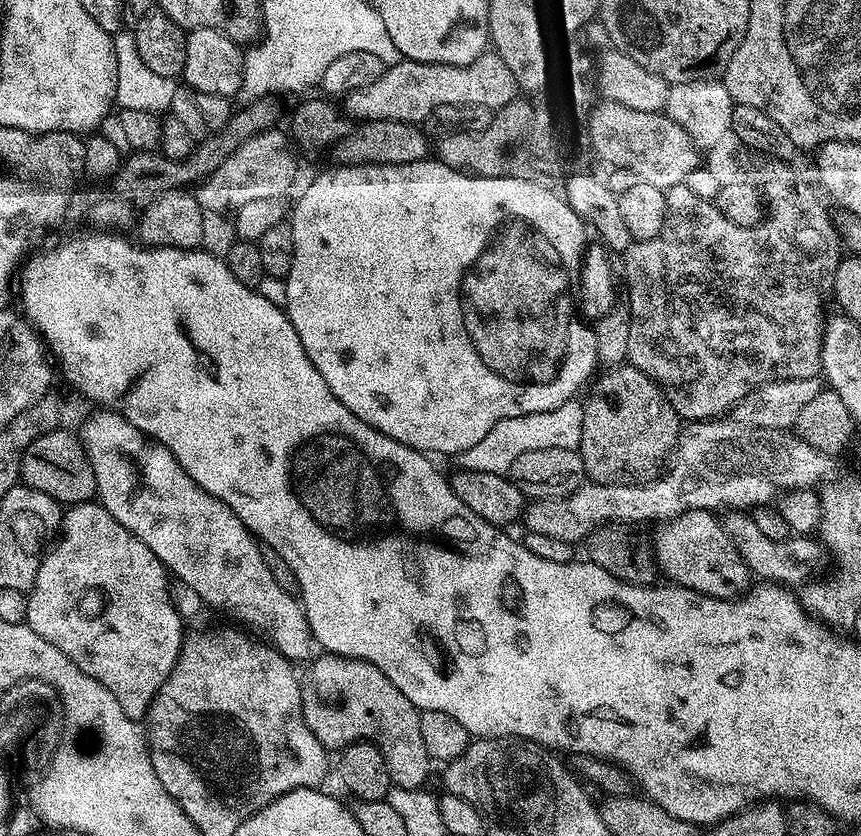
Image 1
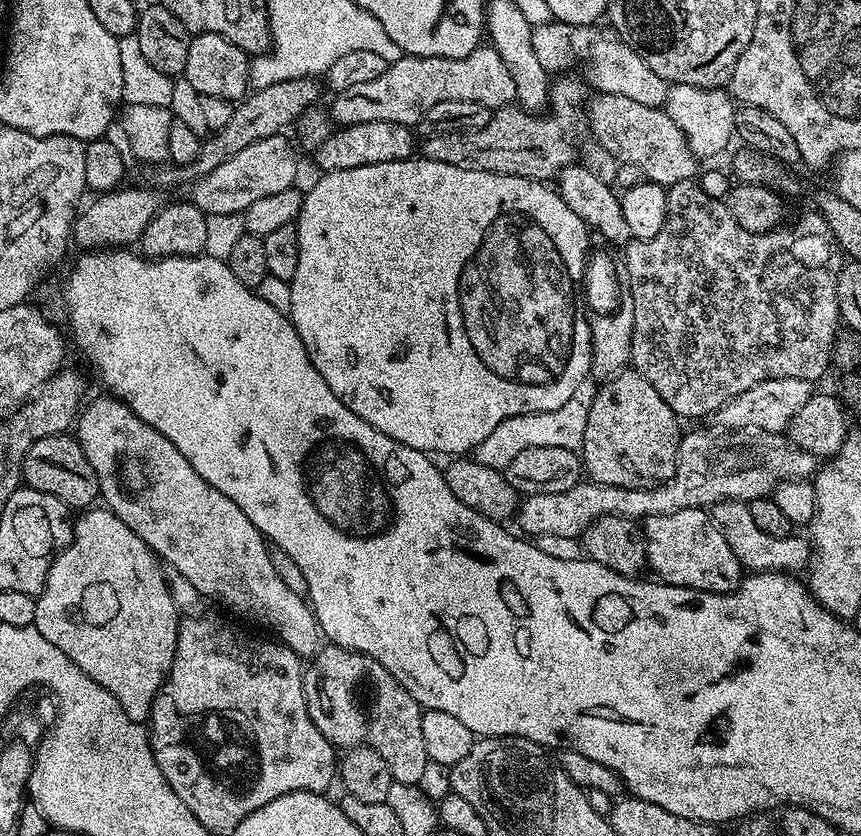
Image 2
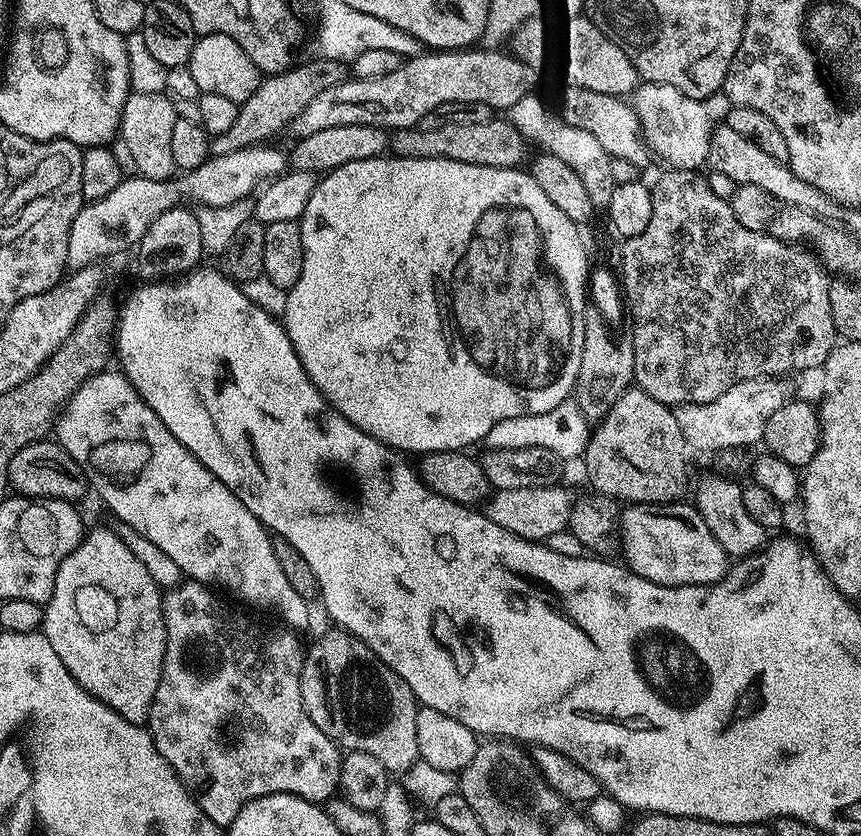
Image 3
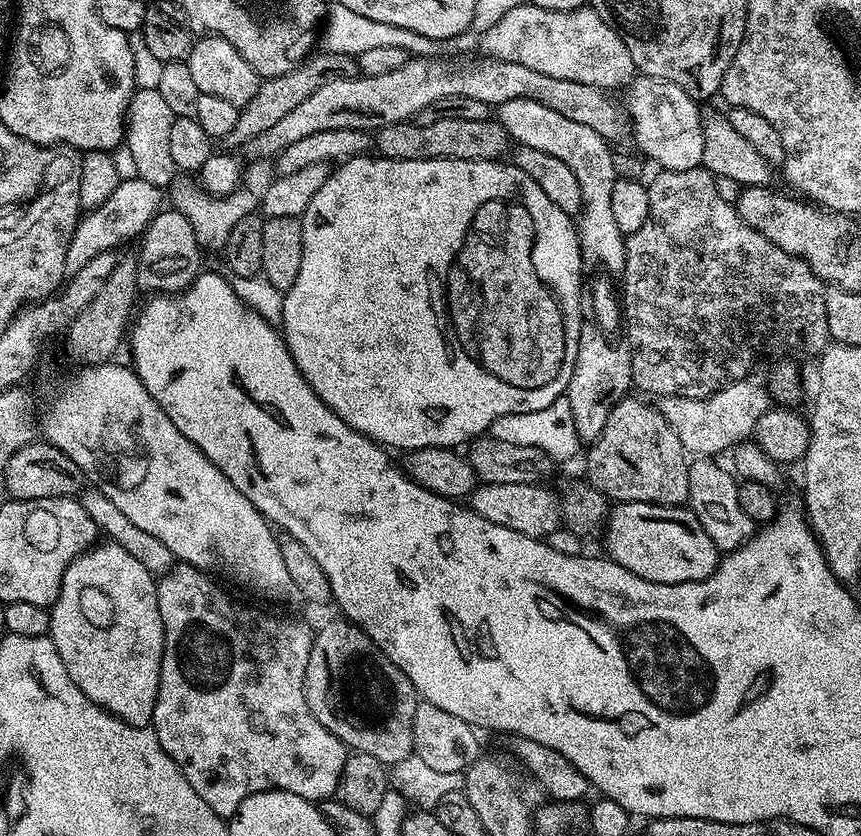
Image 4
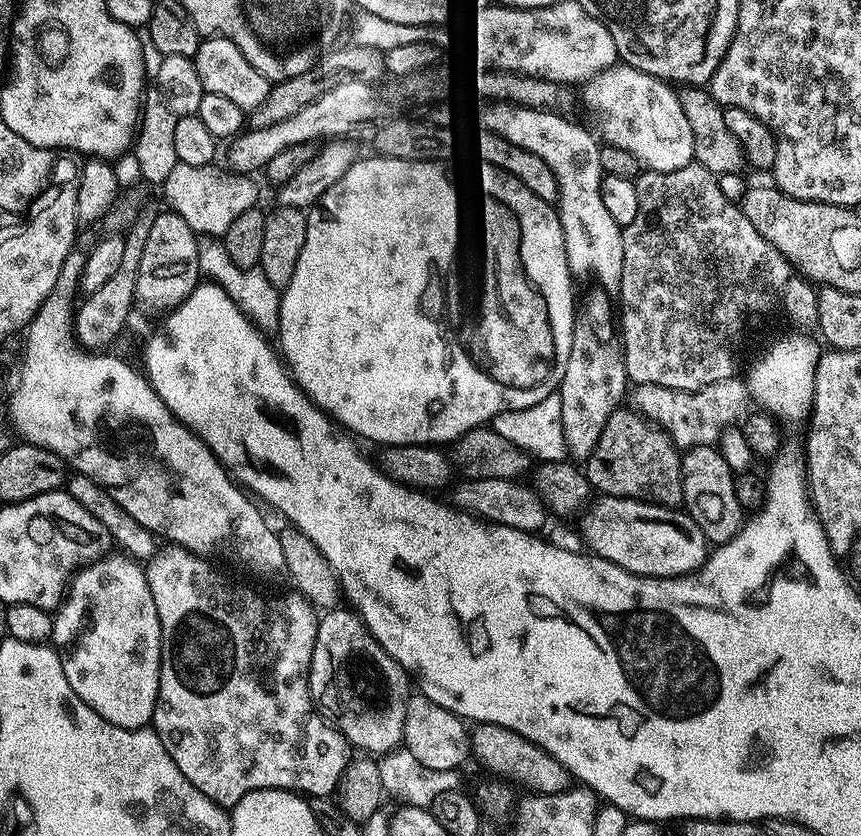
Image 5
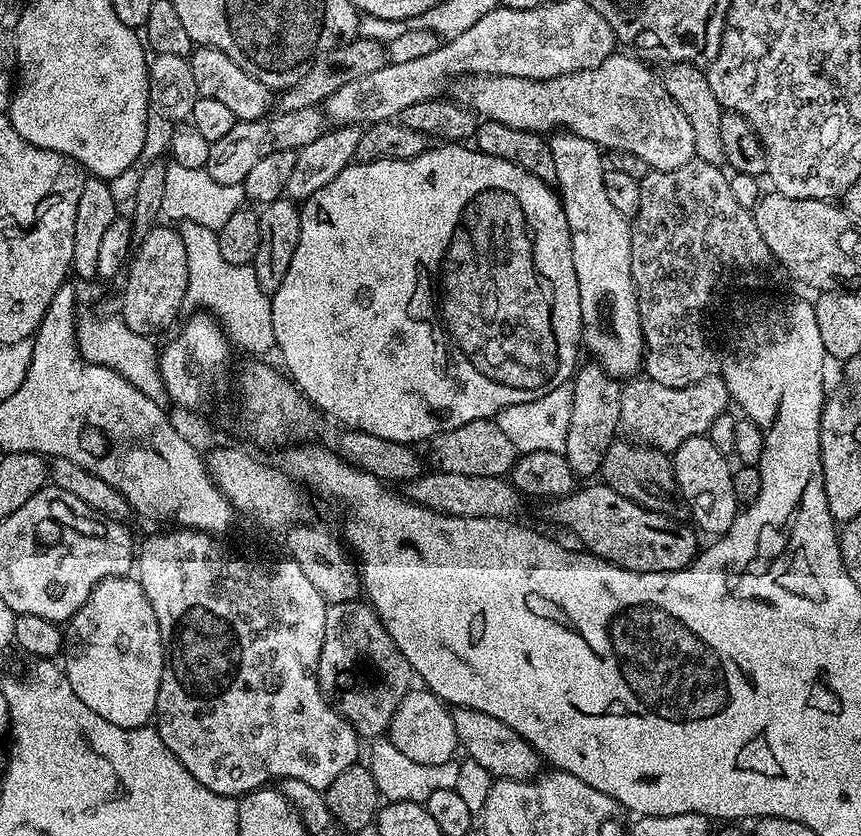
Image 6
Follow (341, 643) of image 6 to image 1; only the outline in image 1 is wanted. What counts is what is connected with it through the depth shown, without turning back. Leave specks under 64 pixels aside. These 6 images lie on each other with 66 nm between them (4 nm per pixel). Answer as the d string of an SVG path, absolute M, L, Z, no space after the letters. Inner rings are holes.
M321 654L311 661L310 667L312 668L308 672L308 680L306 676L306 683L302 688L302 710L304 711L304 717L306 718L306 726L314 734L314 738L318 738L318 742L323 748L329 750L343 750L348 747L349 744L359 744L361 742L371 742L380 749L381 754L384 756L384 761L388 764L388 773L392 779L393 785L398 788L405 788L406 790L414 790L415 788L423 788L429 782L428 775L432 772L434 767L434 761L431 756L428 755L426 750L426 742L422 742L422 726L420 725L419 708L414 706L414 702L410 702L410 698L406 698L406 694L402 694L402 690L398 690L398 686L394 686L394 682L390 682L390 678L386 678L386 674L382 674L382 670L378 670L378 666L374 666L370 662L365 660L355 660L352 656L333 656L331 654Z

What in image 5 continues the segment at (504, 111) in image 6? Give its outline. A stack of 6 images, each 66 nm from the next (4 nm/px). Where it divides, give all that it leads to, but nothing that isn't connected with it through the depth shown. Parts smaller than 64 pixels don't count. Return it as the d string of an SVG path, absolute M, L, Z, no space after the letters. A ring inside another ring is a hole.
M617 62L583 85L582 104L596 119L605 145L613 144L629 152L634 159L644 163L645 169L654 172L682 170L682 166L693 163L694 134L690 122L686 122L679 95L674 88L672 92L672 88L671 83L639 72L626 62Z

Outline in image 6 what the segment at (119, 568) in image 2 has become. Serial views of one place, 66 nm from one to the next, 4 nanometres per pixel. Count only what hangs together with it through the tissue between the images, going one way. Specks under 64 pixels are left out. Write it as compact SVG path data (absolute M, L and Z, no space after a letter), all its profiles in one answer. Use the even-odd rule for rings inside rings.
M114 576L104 580L88 595L88 601L67 621L62 636L62 671L67 676L74 694L82 698L94 714L123 728L143 728L156 711L157 673L161 671L164 646L160 642L160 627L154 610L135 579Z

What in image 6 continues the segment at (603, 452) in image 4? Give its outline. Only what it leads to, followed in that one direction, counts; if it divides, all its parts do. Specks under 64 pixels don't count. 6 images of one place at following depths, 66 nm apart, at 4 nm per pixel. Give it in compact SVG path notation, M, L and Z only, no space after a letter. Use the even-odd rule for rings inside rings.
M628 438L613 439L600 464L599 479L622 498L630 498L638 506L655 512L675 513L678 489L672 473L672 462L667 451Z

